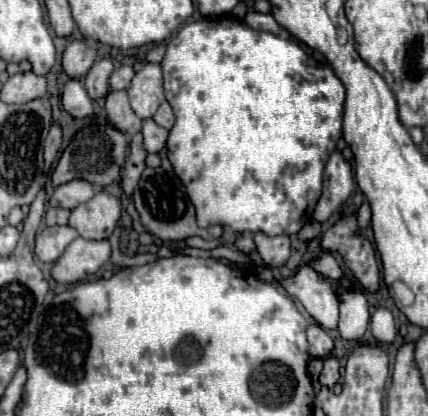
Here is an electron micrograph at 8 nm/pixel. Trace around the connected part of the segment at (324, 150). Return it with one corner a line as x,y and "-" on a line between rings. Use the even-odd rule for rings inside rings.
201,20
185,24
169,42
163,66
165,78
165,96
175,112
175,126
167,138
167,152
173,164
175,174
185,184
189,198
197,210
197,224
201,228
223,224
231,226
235,232
265,232
269,236
277,234
297,234
299,228
311,220
313,208
321,194
321,176
329,154
335,150
337,140
341,138
341,124
343,124
343,104
345,104
345,88
335,72
325,64
309,62
309,54
295,42
287,38
279,38
271,32
257,32
245,26
239,20

